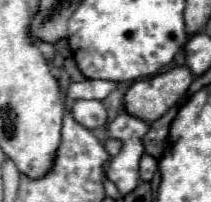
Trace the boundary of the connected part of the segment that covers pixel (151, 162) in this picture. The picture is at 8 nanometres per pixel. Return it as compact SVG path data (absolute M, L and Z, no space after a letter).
M144 153L142 161L140 161L140 179L142 181L150 181L152 175L156 173L156 169L158 169L158 161L152 155Z

